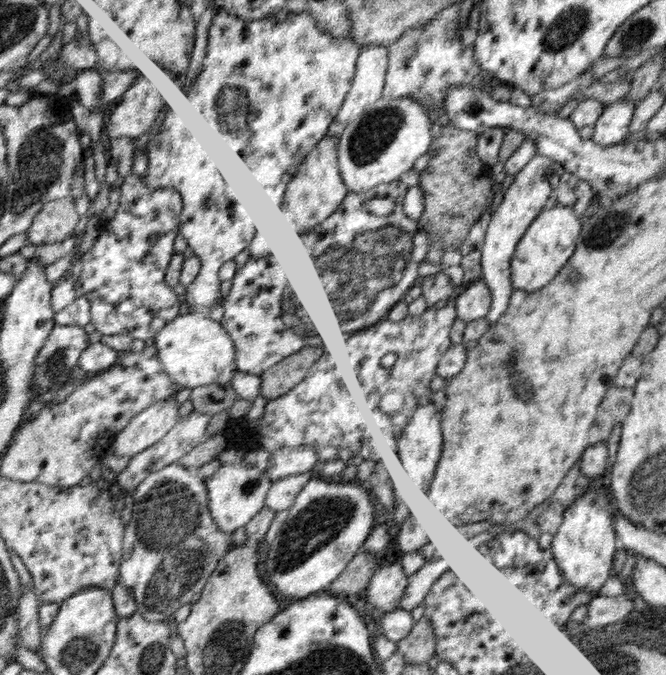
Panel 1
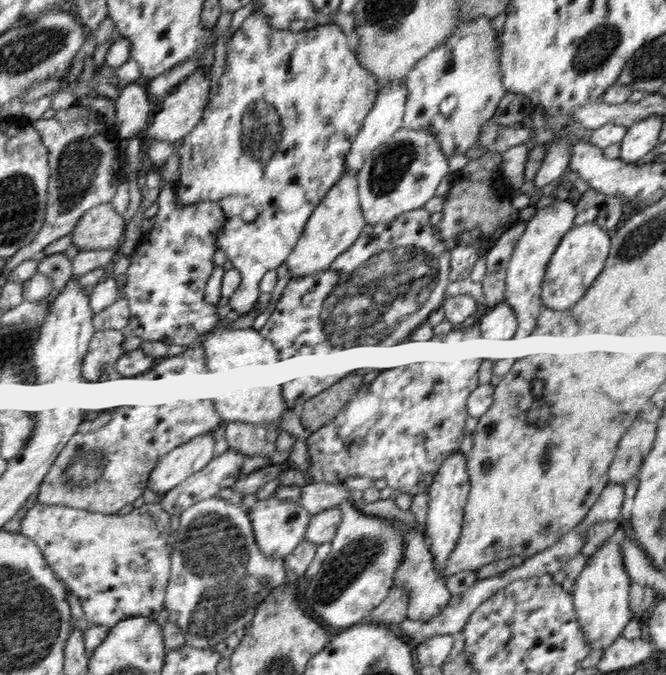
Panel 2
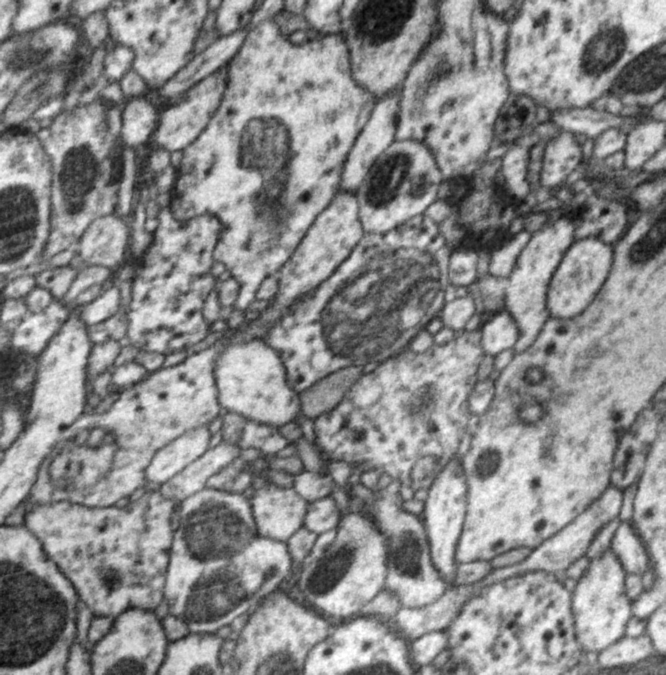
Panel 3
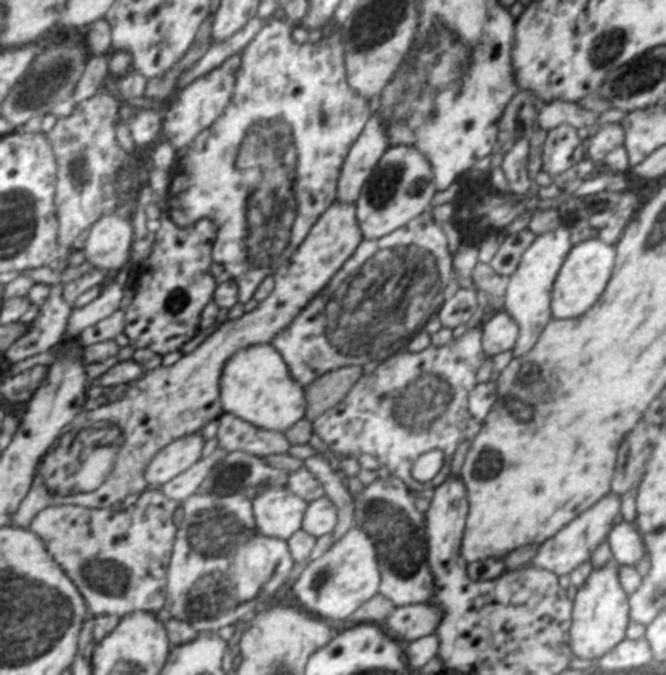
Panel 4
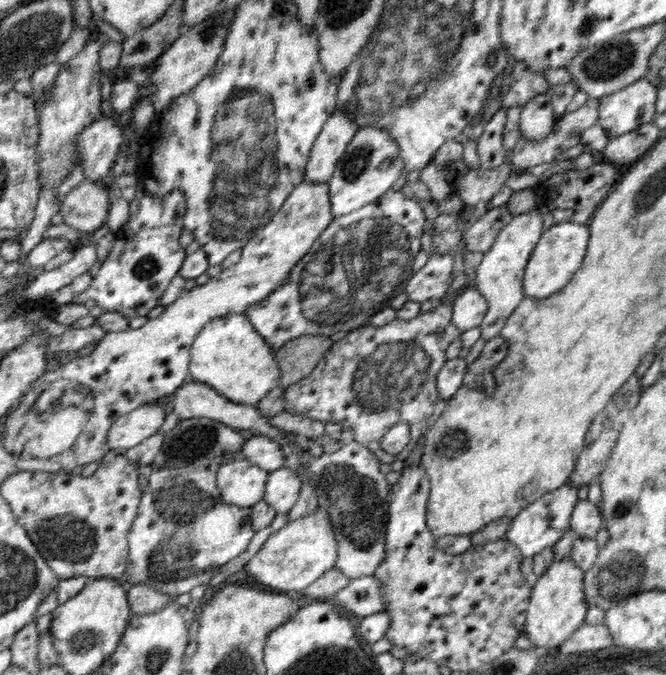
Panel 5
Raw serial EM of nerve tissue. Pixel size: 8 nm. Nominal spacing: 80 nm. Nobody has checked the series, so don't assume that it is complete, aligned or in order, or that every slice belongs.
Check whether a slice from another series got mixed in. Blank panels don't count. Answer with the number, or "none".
none

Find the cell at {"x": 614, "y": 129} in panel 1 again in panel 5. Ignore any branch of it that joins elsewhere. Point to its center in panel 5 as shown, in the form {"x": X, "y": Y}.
{"x": 621, "y": 114}

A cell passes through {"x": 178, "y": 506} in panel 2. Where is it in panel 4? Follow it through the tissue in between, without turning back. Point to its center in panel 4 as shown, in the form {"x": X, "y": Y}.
{"x": 180, "y": 488}

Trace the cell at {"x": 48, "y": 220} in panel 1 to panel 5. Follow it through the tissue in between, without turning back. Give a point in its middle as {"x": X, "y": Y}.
{"x": 85, "y": 208}

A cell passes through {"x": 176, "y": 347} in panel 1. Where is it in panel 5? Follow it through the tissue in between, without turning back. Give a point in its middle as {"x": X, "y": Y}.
{"x": 230, "y": 354}

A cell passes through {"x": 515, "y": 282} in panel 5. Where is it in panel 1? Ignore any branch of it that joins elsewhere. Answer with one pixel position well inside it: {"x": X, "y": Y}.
{"x": 524, "y": 196}

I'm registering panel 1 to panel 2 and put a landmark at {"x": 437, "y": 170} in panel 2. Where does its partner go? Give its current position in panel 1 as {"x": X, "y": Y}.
{"x": 415, "y": 142}

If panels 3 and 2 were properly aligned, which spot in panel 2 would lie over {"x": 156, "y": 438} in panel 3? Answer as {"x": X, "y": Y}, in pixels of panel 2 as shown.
{"x": 156, "y": 449}

